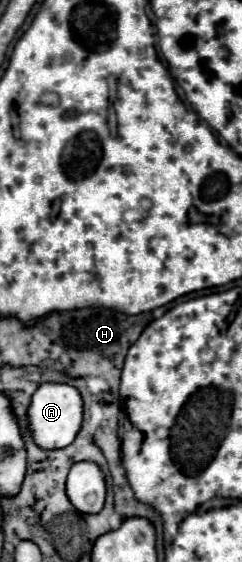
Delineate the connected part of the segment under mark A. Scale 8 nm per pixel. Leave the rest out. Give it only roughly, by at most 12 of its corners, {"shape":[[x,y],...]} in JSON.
{"shape":[[41,383],[27,429],[47,451],[73,443],[83,419],[75,387]]}

